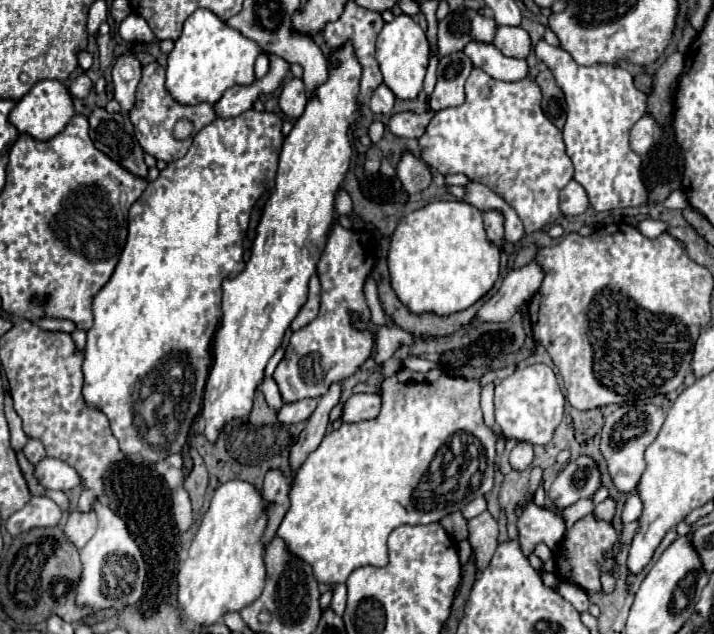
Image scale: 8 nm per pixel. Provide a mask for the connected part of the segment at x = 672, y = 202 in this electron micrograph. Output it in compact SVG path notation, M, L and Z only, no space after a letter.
M677 191L677 193L671 193L671 197L667 197L663 205L667 209L685 209L685 207L689 207L689 201L683 195L683 191Z

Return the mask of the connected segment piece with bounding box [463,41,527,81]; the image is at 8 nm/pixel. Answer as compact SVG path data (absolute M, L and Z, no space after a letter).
M471 41L463 53L473 61L475 67L489 73L493 79L519 81L527 75L527 63L523 59L505 57L493 43Z

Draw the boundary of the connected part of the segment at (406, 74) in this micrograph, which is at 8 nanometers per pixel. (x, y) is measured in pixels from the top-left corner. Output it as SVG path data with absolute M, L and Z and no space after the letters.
M401 13L391 23L385 23L377 37L377 61L385 79L385 85L399 99L415 99L423 89L423 79L429 63L429 43L419 23Z

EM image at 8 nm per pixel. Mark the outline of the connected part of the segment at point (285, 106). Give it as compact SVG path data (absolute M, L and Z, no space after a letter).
M295 77L289 79L281 89L281 97L279 97L281 111L289 119L297 119L305 111L305 103L307 103L307 91L305 91L303 81Z

